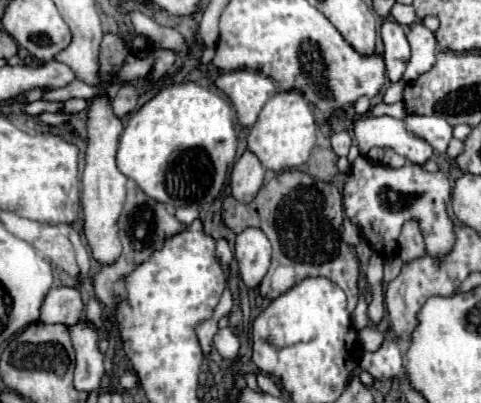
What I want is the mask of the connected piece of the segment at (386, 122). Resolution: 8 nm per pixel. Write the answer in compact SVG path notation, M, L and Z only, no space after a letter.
M360 116L354 124L354 132L362 154L366 154L374 146L382 146L382 148L392 148L394 152L398 152L400 156L404 156L414 164L424 164L434 154L428 142L408 134L404 122L390 116L380 116L380 118Z

